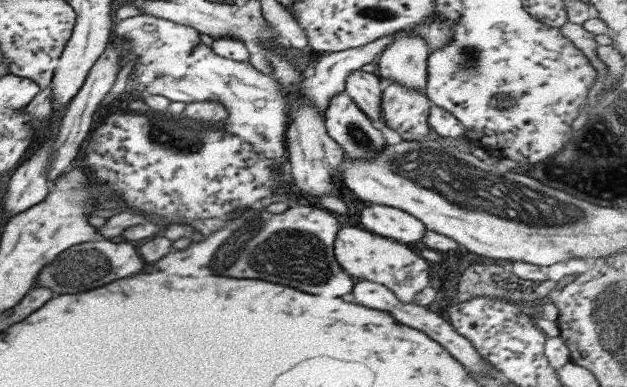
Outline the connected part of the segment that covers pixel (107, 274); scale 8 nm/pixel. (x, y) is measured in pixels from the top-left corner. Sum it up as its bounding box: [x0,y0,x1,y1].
[35,239,144,293]

